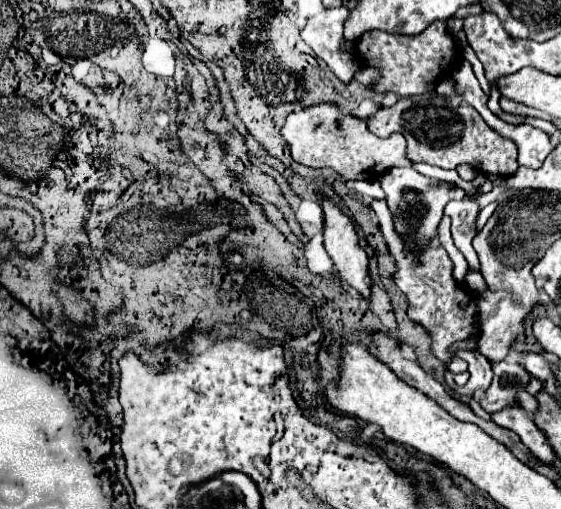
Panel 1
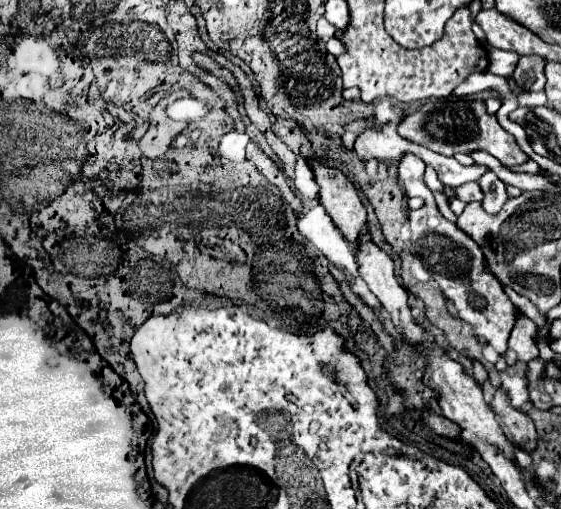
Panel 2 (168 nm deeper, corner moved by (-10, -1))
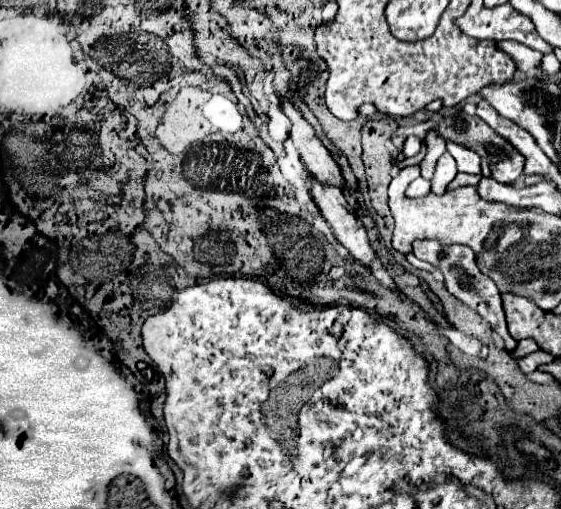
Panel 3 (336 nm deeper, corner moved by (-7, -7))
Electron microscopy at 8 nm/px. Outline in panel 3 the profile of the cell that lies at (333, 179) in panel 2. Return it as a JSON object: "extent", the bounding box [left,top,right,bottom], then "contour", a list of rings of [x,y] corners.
{"extent":[282,99,342,185],"contour":[[[282,99],[282,111],[286,113],[286,117],[292,123],[290,137],[306,169],[310,173],[316,173],[320,181],[336,181],[336,185],[342,185],[342,173],[338,169],[338,163],[332,159],[330,151],[318,139],[314,127],[302,117],[300,109],[290,99]]]}

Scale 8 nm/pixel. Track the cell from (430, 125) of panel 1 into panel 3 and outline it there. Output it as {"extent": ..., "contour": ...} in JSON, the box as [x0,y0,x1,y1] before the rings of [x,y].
{"extent":[436,113,524,185],"contour":[[[456,113],[454,117],[446,117],[446,121],[442,121],[436,131],[446,139],[446,141],[454,141],[460,143],[472,151],[476,151],[480,157],[484,157],[494,173],[494,179],[498,179],[500,183],[506,185],[514,185],[524,177],[524,155],[518,153],[508,141],[504,141],[504,137],[498,137],[498,133],[494,133],[488,125],[484,125],[484,121],[480,121],[480,117],[476,115],[466,115],[466,113]]]}

